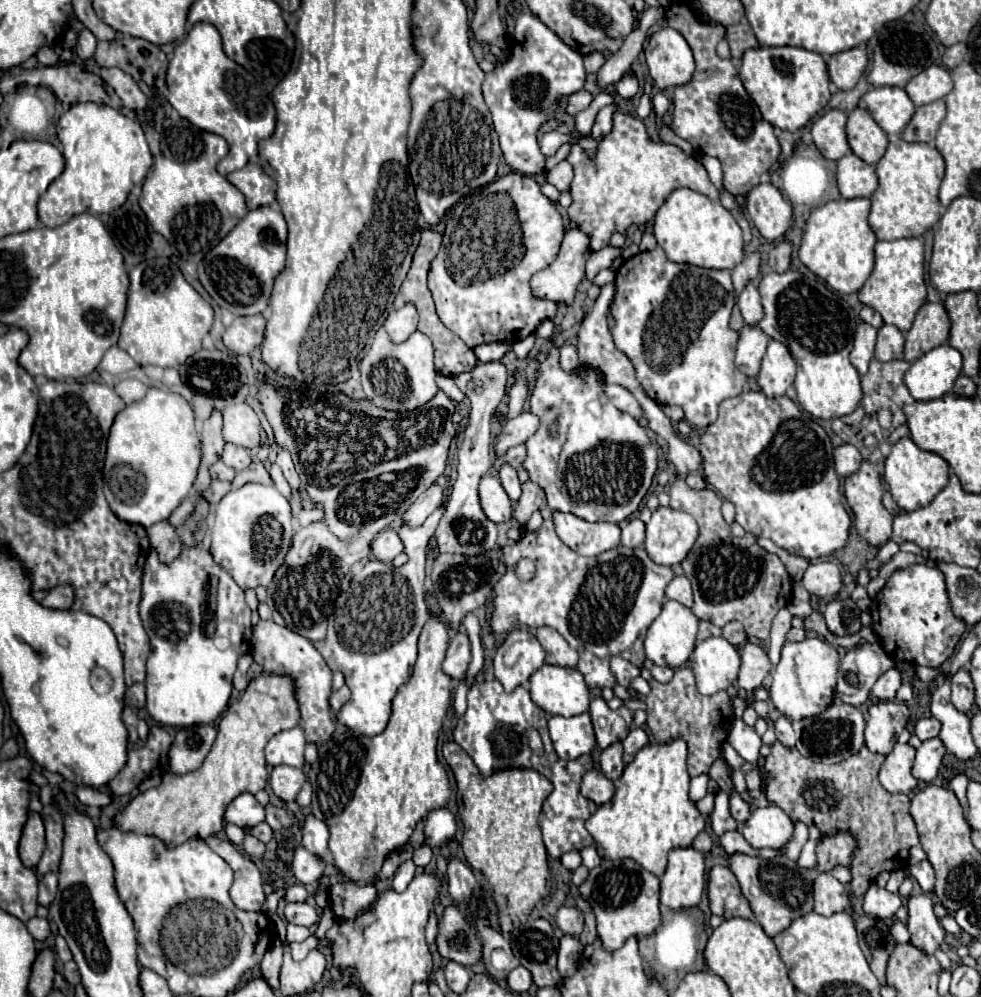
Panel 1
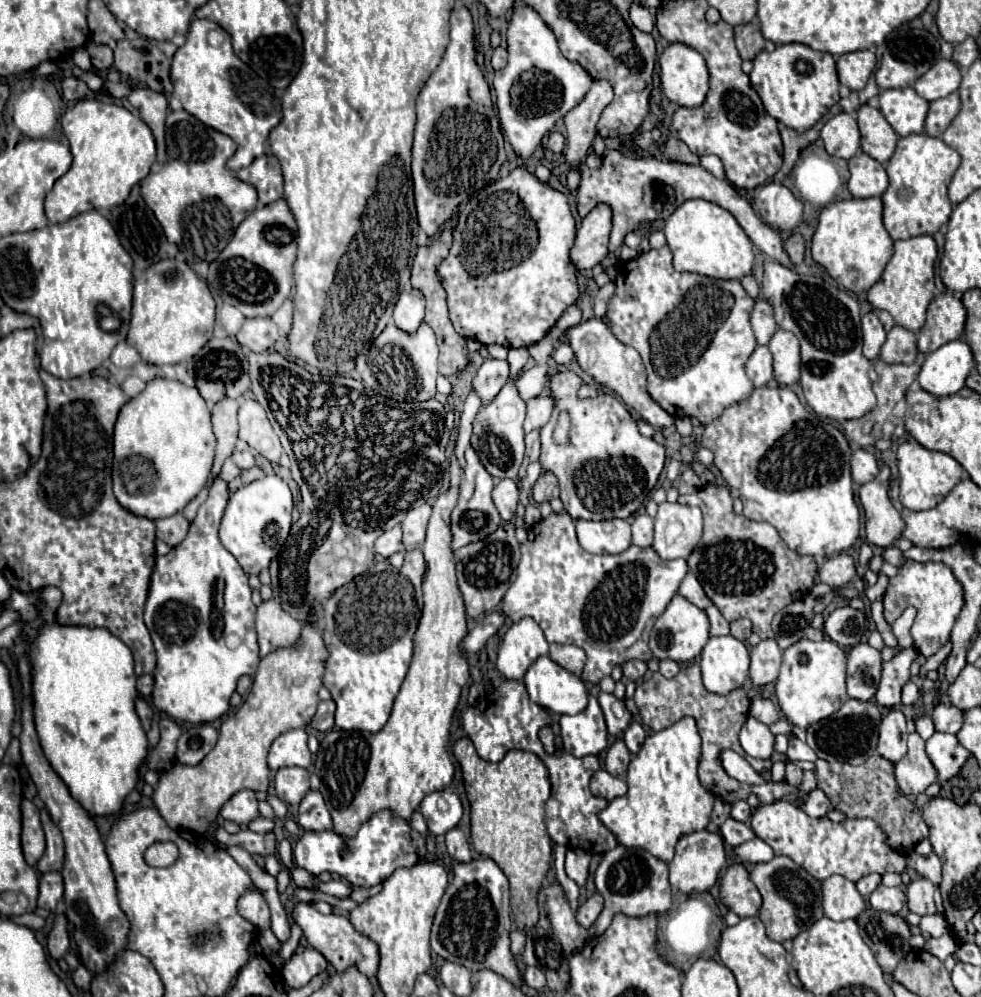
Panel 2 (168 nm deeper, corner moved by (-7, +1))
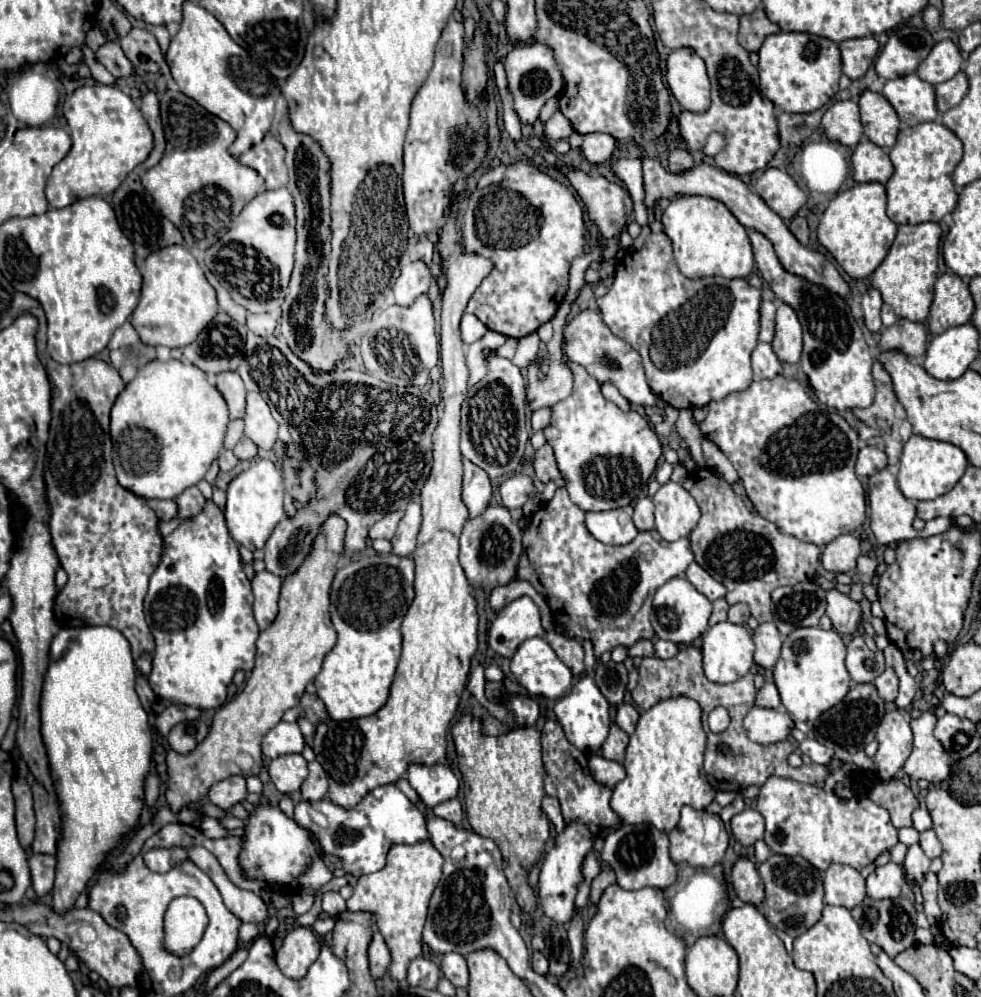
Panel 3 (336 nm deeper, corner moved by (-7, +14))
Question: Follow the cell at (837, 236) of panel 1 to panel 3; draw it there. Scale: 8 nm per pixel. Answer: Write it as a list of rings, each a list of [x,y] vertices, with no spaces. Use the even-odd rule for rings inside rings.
[[[877,182],[855,184],[853,188],[839,192],[829,202],[819,220],[817,226],[819,242],[833,254],[833,258],[851,278],[871,276],[875,268],[883,262],[887,250],[891,248],[891,242],[895,240],[897,224],[891,222],[889,216],[885,214],[885,204],[887,198],[883,184]]]

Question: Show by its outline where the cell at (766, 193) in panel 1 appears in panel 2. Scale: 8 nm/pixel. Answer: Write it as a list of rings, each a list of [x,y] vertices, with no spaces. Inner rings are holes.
[[[769,181],[757,191],[753,207],[767,225],[783,231],[793,231],[803,215],[803,203],[777,181]]]

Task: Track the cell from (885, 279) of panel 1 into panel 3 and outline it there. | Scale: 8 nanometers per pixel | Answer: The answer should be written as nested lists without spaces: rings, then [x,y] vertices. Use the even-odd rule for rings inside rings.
[[[937,222],[899,226],[897,238],[889,254],[879,264],[879,268],[871,274],[873,288],[881,292],[883,302],[893,306],[897,316],[907,318],[911,322],[925,322],[933,300],[933,284],[937,280],[939,240],[941,240],[941,228]]]

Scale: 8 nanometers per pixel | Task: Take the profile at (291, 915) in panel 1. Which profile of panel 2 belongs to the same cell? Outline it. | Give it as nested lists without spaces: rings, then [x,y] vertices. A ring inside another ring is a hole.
[[[297,903],[295,911],[293,911],[293,919],[301,927],[305,941],[313,949],[317,949],[337,971],[345,971],[349,965],[357,965],[359,971],[363,975],[367,975],[369,979],[377,975],[377,969],[379,969],[377,943],[371,941],[369,937],[365,937],[363,933],[355,931],[355,927],[349,923],[347,917],[341,917],[341,915],[335,915],[335,913],[323,915],[315,907],[309,907],[305,903]]]

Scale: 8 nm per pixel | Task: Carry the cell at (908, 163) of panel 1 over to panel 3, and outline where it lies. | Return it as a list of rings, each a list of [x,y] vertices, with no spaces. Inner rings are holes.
[[[941,122],[901,126],[889,158],[895,170],[885,184],[887,216],[895,224],[919,224],[929,220],[939,222],[945,214],[953,212],[957,204],[957,192],[951,182],[951,174],[957,162],[963,158],[963,144],[951,130],[947,130]]]

